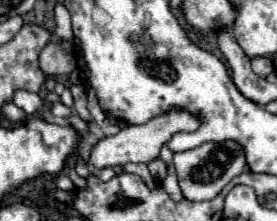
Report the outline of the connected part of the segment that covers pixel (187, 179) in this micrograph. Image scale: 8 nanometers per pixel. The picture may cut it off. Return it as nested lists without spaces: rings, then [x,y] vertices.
[[[205,142],[193,150],[175,152],[173,166],[177,172],[181,192],[187,200],[211,200],[223,190],[223,186],[231,182],[231,178],[241,174],[247,164],[245,164],[243,148],[237,142],[223,142],[223,144]]]

